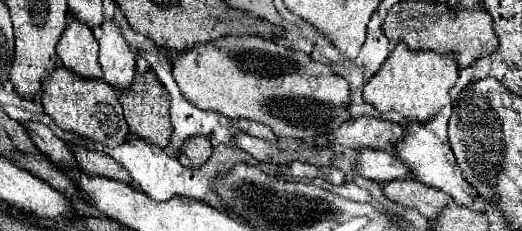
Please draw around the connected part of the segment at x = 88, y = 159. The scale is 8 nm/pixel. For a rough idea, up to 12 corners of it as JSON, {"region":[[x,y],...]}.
{"region":[[76,147],[84,173],[132,185],[126,169],[108,155]]}

